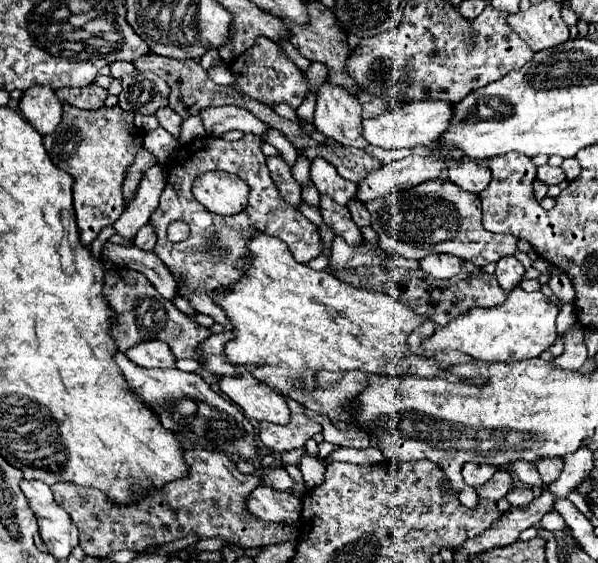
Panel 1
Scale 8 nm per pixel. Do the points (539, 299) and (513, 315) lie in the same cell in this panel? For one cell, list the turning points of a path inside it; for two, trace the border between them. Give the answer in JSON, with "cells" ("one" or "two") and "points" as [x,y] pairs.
{"cells":"one","points":[[528,314]]}

